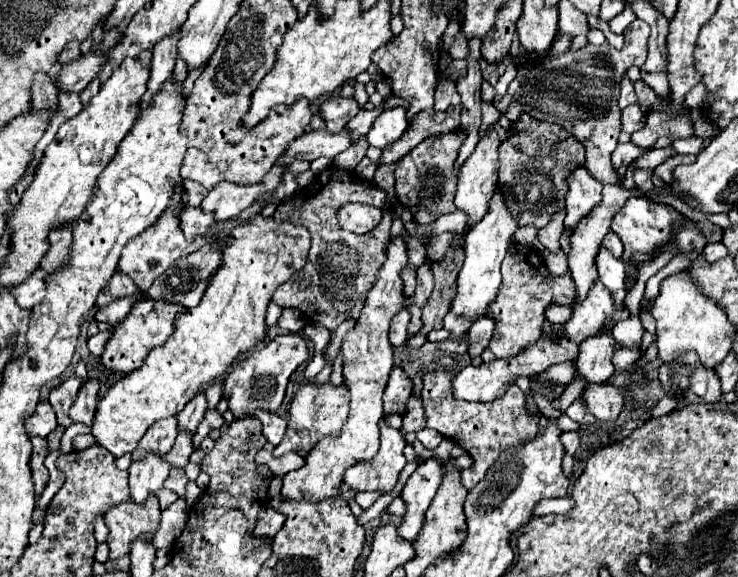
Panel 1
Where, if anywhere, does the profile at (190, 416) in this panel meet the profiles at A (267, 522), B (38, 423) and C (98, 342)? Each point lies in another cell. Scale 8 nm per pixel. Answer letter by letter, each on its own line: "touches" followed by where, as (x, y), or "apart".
A: apart
B: apart
C: apart

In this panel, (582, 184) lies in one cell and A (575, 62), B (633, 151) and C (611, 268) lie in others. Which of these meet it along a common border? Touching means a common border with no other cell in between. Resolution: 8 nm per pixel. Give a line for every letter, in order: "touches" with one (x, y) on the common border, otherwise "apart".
A: touches (592, 175)
B: apart
C: apart

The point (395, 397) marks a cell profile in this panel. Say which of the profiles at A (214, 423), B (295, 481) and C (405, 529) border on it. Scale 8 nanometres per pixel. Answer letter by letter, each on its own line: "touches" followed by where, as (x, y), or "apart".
A: apart
B: touches (384, 391)
C: apart

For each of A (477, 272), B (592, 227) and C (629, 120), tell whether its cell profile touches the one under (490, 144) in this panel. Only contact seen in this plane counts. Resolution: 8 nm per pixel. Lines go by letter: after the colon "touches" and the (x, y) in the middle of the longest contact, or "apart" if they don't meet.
A: touches (487, 210)
B: apart
C: apart

